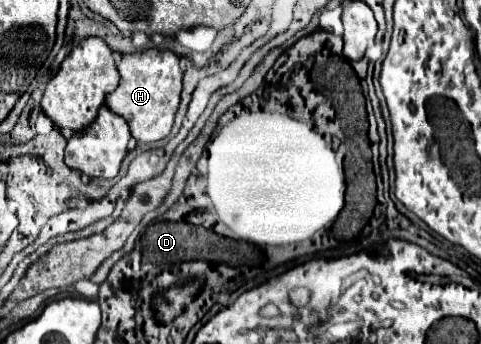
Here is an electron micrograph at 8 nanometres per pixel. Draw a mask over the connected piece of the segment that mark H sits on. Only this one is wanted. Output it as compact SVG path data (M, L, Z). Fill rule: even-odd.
M159 50L125 54L123 60L119 62L119 74L121 74L121 82L107 96L105 100L107 108L127 120L131 128L131 136L139 144L165 138L171 132L175 112L179 106L181 78L183 78L179 58L173 52L159 52Z

